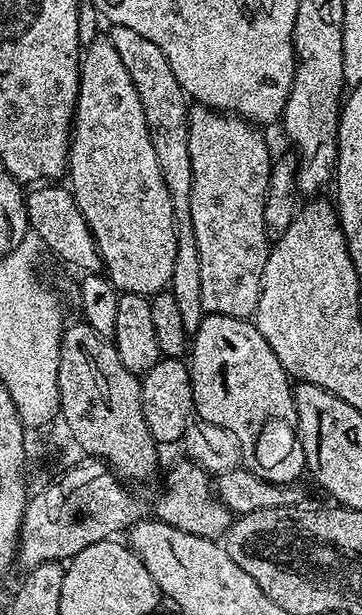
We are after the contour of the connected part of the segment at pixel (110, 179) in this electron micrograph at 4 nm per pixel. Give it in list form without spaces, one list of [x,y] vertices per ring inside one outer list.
[[[105,34],[98,35],[81,54],[77,107],[69,141],[67,187],[95,238],[104,275],[109,277],[118,293],[134,292],[152,298],[166,291],[171,270],[175,270],[177,245],[177,220],[173,217],[171,194],[167,194],[167,182],[163,182],[163,170],[159,170],[159,158],[155,158],[155,146],[151,146],[139,90],[135,90],[127,66],[123,66],[115,46],[111,46]]]

